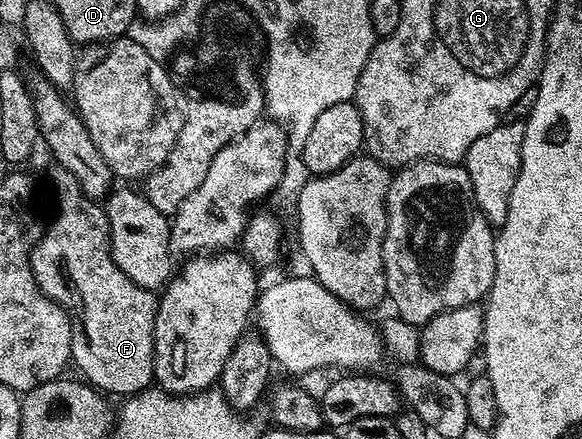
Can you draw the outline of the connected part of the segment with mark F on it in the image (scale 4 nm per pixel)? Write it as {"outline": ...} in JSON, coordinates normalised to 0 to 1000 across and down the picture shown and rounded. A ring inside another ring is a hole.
{"outline":[[[96,378],[86,383],[84,437],[91,444],[91,503],[86,510],[82,506],[70,531],[70,547],[57,565],[60,642],[81,677],[103,677],[103,665],[112,672],[110,690],[136,749],[137,772],[139,765],[146,772],[146,784],[127,781],[122,813],[124,827],[139,836],[137,854],[175,895],[196,893],[206,907],[247,893],[265,872],[263,763],[271,677],[251,656],[232,651],[232,642],[225,642],[225,633],[218,633],[218,624],[198,606],[187,558],[187,492],[179,472],[136,433],[136,419],[120,392]],[[98,610],[112,610],[105,620],[107,638]]]}

